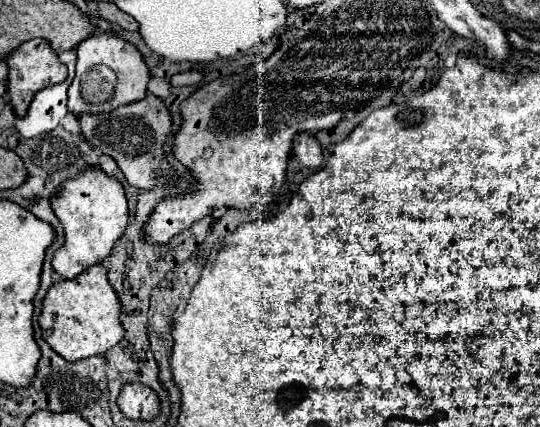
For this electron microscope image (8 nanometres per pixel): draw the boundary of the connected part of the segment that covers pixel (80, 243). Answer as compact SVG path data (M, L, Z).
M87 170L85 174L67 180L63 188L51 198L51 204L65 228L65 244L55 252L53 268L67 280L103 262L129 224L129 210L123 186L101 170Z

